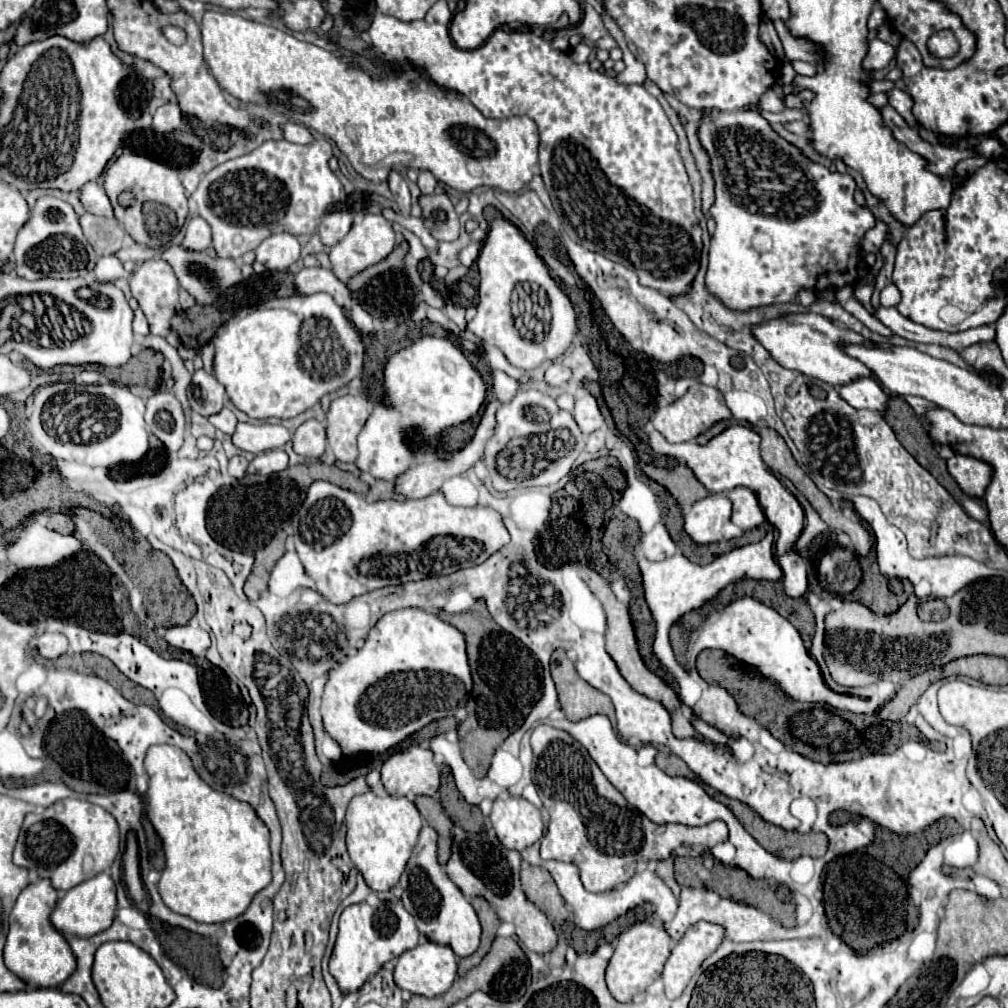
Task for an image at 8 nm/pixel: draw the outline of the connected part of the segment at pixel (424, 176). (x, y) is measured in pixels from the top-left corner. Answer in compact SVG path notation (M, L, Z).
M419 171L419 181L417 181L421 193L433 193L435 187L437 187L437 181L433 177L433 173L427 173L427 171Z

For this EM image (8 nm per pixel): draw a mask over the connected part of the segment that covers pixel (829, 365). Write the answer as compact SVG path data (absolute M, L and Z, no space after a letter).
M799 313L799 315L787 315L773 321L767 321L765 325L759 325L753 335L757 341L787 369L797 369L809 377L815 377L819 381L831 383L835 387L847 385L847 381L855 381L855 377L873 377L871 369L867 369L859 359L853 359L845 353L845 347L841 343L853 343L853 345L869 345L869 341L861 335L849 333L847 339L845 327L839 327L837 323L815 315L815 313Z

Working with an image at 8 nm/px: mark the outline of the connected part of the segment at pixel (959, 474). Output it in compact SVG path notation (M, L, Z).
M955 455L947 459L947 469L959 487L971 497L983 497L993 475L993 469L987 461L971 455Z

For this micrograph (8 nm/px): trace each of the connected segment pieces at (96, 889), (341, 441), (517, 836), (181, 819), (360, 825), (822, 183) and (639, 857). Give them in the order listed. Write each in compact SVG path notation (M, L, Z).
M97 873L95 877L79 883L77 887L69 889L57 903L55 911L51 913L51 923L57 931L77 935L77 937L93 937L111 925L117 911L117 897L115 897L115 883L109 873Z
M345 395L331 403L327 413L327 443L337 461L355 463L357 435L361 433L373 403L365 395Z
M523 797L495 799L491 823L499 841L507 849L523 851L543 837L543 819L539 809Z
M153 745L153 747L149 747L147 757L145 757L145 769L149 773L149 791L147 791L147 807L149 807L149 811L147 813L149 813L149 819L151 819L153 827L155 827L155 831L159 833L159 837L163 841L163 849L165 849L165 869L163 869L161 879L157 883L157 889L159 889L165 905L169 909L173 909L175 913L187 915L187 917L191 917L191 919L195 919L199 923L225 923L225 921L231 921L231 919L243 915L247 911L247 905L251 905L255 893L259 893L263 887L267 887L271 883L271 851L269 851L267 825L263 825L263 821L257 817L255 809L249 803L235 801L235 797L209 787L199 777L199 773L195 771L193 761L187 757L187 753L183 753L183 749L179 749L179 747L173 747L173 745Z
M367 791L351 799L345 821L349 857L365 877L367 885L373 891L387 891L395 887L423 825L421 813L419 809L415 809L415 803L411 803L407 797L379 797L373 791Z
M737 109L731 113L705 111L697 129L715 181L715 201L709 209L717 227L709 243L709 265L705 287L719 297L727 309L755 309L773 303L795 303L801 289L839 289L857 285L865 273L861 239L875 227L875 215L853 197L855 179L849 173L829 171L811 161L799 147L785 141L761 115L759 109Z
M539 725L531 735L531 747L533 755L537 757L539 797L551 815L547 833L541 839L541 859L559 859L575 863L581 871L581 881L587 891L609 891L615 885L629 881L639 863L645 863L649 859L667 859L669 853L683 843L697 843L711 849L727 839L727 825L723 821L711 821L703 827L689 827L679 823L657 825L649 821L641 811L629 807L627 799L609 783L609 779L601 773L597 763L587 753L587 749L579 741L575 741L567 731L555 729L551 725Z

